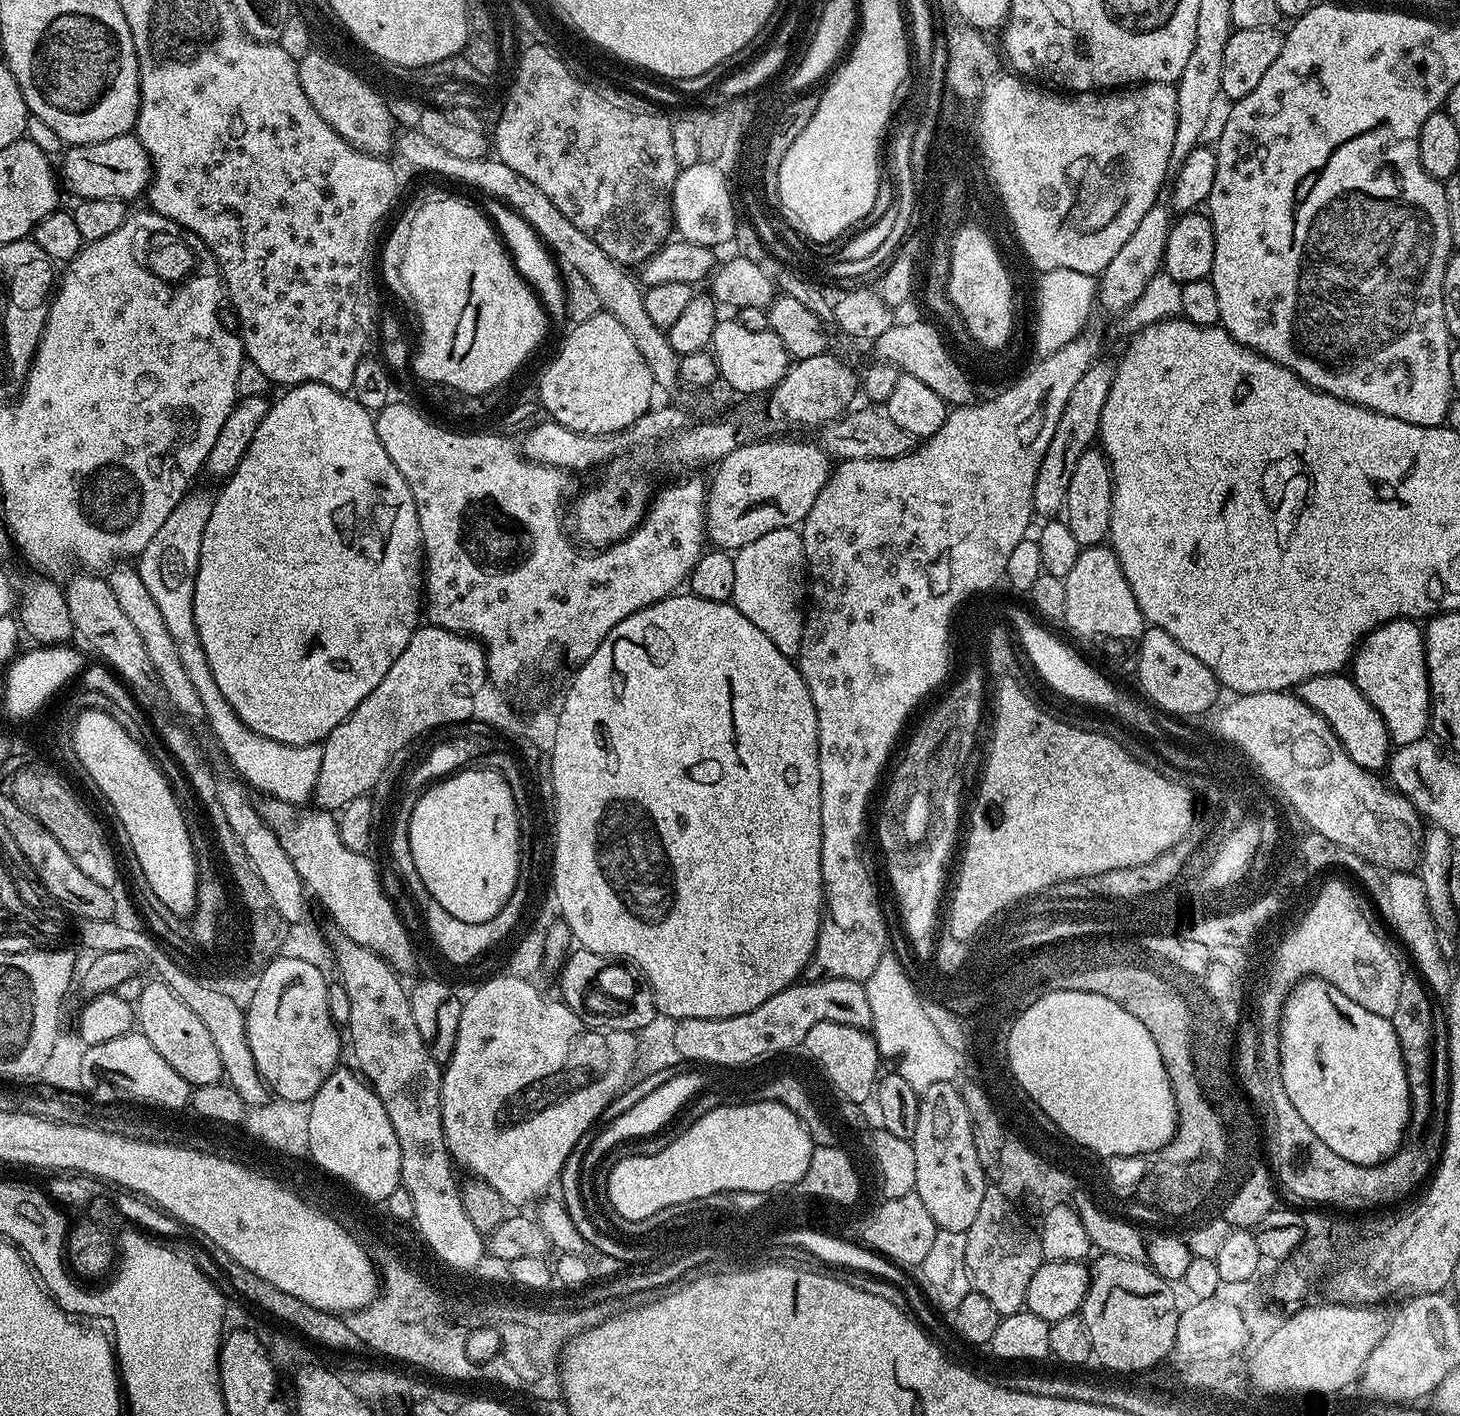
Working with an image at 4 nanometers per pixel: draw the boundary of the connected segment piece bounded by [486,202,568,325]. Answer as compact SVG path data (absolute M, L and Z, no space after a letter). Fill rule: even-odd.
M492 202L489 204L492 205L486 208L487 215L490 217L500 239L504 241L504 247L507 248L508 255L512 257L512 261L515 262L517 270L527 280L528 285L532 287L532 291L539 296L549 321L553 325L565 323L568 320L568 311L564 301L562 272L548 245L520 217L519 212L509 208L503 202Z

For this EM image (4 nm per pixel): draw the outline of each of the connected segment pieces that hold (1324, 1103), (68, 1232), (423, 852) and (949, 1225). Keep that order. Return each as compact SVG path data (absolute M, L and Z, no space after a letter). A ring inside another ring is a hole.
M1305 978L1295 985L1291 989L1290 995L1285 999L1282 1009L1279 1068L1281 1080L1284 1083L1284 1091L1289 1096L1294 1110L1302 1116L1302 1120L1310 1126L1314 1134L1322 1142L1326 1142L1326 1146L1330 1150L1348 1162L1354 1162L1355 1164L1381 1164L1384 1160L1391 1158L1405 1143L1408 1122L1412 1111L1412 1103L1408 1097L1406 1070L1402 1062L1402 1050L1398 1046L1398 1034L1394 1034L1394 1026L1391 1019L1366 1010L1366 1006L1358 1006L1358 1002L1354 1002L1346 994L1342 994L1342 990L1338 990L1338 986L1334 986L1330 982L1319 978Z
M74 1170L56 1174L46 1187L47 1195L52 1203L59 1206L63 1214L63 1231L61 1232L62 1263L61 1267L68 1270L69 1284L83 1292L98 1294L110 1290L114 1282L122 1274L123 1260L126 1259L125 1243L122 1236L125 1225L112 1224L112 1220L104 1212L96 1212L92 1204L84 1208L71 1208L63 1204L63 1200L104 1200L110 1191L99 1174L89 1174L87 1170Z
M479 766L473 768L465 767L463 770L445 777L443 780L432 784L422 794L420 801L414 806L413 816L409 822L409 844L410 852L413 854L414 864L422 882L425 883L428 895L435 903L442 906L442 910L450 910L454 918L462 918L462 922L486 922L506 906L510 894L515 890L520 872L520 822L516 811L515 796L511 793L511 787L506 778L497 772L482 769Z
M946 1081L935 1082L929 1089L919 1093L919 1098L918 1126L914 1126L911 1138L914 1146L916 1193L918 1198L922 1198L930 1218L934 1218L937 1229L967 1232L970 1222L974 1222L974 1217L978 1214L978 1206L982 1206L986 1191L986 1173L978 1162L978 1150L974 1150L974 1134L966 1102L957 1085Z

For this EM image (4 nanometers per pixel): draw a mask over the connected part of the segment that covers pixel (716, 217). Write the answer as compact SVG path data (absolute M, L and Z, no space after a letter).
M703 162L689 168L681 168L672 191L672 218L679 239L705 244L711 249L731 238L736 214L728 180L718 169L720 168L715 163Z

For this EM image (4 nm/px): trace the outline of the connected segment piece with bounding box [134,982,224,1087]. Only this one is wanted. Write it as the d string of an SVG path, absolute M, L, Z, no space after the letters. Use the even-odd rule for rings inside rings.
M159 982L145 983L141 997L134 1003L134 1020L140 1033L150 1038L150 1046L154 1046L154 1050L158 1050L158 1054L162 1054L162 1058L166 1058L171 1068L182 1074L188 1084L202 1087L221 1083L224 1075L222 1058L218 1058L218 1050L206 1031L206 1025L190 1006L186 1006L186 1002L182 1002L182 998L174 994L174 990Z

